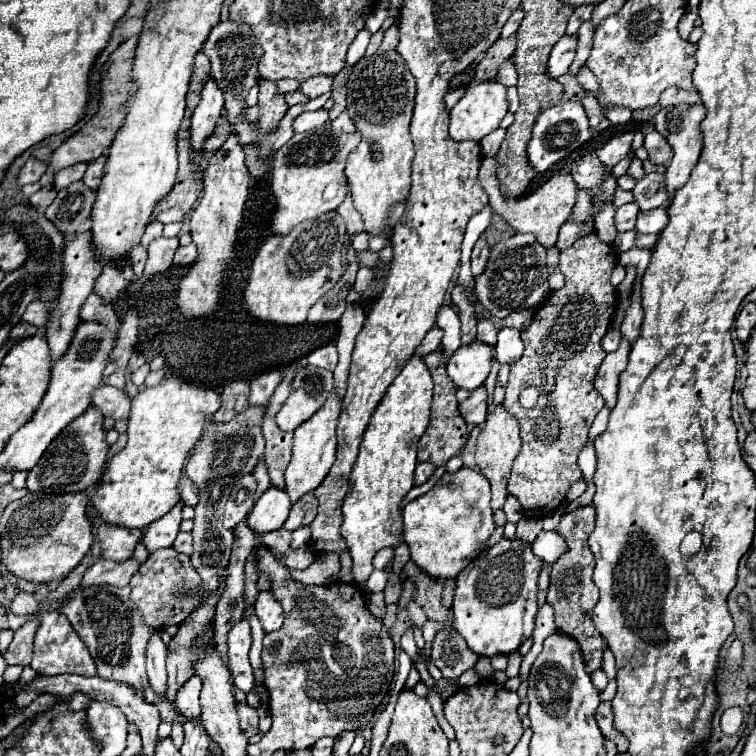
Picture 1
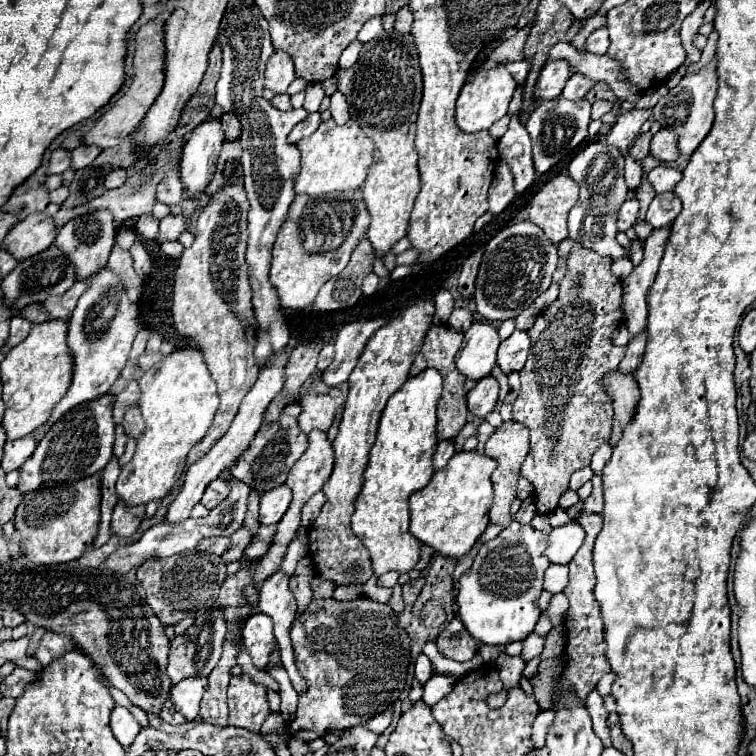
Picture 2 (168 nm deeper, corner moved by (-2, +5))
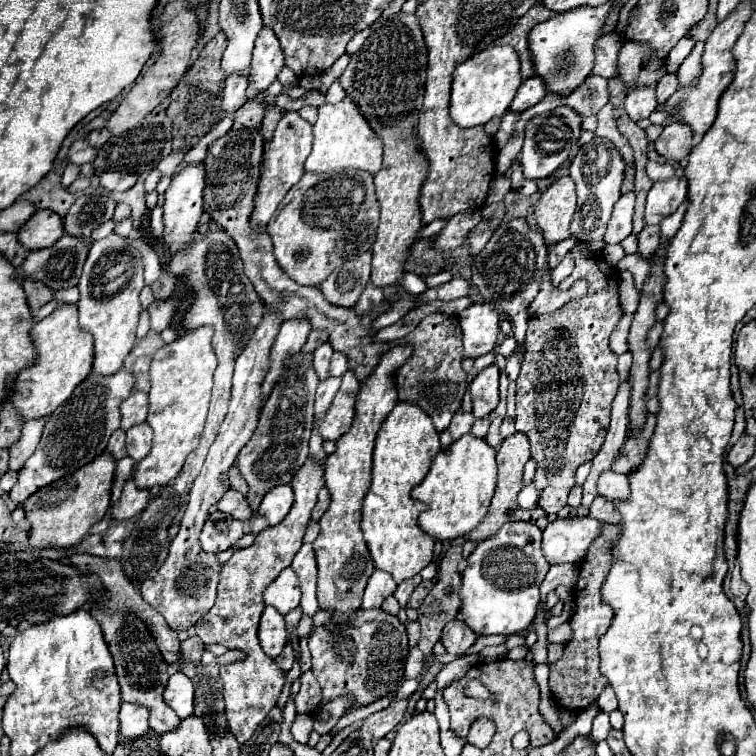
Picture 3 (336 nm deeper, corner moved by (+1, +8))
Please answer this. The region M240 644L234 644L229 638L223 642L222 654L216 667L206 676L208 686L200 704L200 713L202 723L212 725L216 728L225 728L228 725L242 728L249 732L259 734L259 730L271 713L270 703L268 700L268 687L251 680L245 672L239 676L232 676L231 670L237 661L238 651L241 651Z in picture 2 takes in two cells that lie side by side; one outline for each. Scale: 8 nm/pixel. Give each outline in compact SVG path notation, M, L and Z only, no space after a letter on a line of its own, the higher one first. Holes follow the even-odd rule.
M229 638L223 642L221 658L209 676L206 676L208 686L201 700L199 713L202 723L216 728L230 725L227 690L232 676L231 670L237 664L235 656L241 648L240 644L234 644Z
M245 672L239 676L231 676L227 690L227 702L229 709L228 720L232 727L242 728L249 732L259 734L259 730L271 713L270 703L268 700L268 687L251 680Z

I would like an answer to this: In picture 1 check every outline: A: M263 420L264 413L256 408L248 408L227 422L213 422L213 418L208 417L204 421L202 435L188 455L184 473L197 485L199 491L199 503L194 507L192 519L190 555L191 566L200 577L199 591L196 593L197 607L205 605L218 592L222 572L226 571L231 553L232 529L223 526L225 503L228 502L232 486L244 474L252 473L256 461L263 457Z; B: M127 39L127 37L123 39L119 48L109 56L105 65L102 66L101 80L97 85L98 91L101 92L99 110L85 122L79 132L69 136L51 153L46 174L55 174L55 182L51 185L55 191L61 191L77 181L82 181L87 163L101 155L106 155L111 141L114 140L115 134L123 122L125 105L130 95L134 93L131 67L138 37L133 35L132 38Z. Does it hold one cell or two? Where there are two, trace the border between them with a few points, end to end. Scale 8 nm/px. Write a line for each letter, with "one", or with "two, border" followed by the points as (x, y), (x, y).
A: one
B: two, border (86, 163), (77, 162), (65, 166), (55, 175)

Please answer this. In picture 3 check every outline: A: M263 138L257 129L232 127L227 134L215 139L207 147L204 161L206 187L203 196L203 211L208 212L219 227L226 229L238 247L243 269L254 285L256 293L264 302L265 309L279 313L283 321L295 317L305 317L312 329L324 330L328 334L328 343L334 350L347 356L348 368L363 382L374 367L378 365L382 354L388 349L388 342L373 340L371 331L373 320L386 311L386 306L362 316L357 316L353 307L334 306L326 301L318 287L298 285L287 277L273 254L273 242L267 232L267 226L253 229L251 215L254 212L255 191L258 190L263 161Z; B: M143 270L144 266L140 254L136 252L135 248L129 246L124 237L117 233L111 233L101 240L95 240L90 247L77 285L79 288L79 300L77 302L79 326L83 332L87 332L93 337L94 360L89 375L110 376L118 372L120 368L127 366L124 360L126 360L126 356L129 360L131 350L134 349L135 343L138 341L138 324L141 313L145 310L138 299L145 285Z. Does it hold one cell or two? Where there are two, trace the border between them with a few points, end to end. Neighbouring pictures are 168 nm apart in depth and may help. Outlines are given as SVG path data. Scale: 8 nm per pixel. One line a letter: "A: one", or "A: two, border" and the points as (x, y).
A: one
B: one

